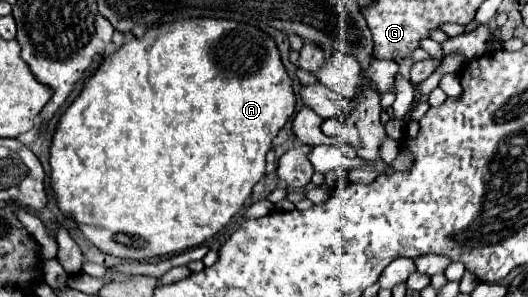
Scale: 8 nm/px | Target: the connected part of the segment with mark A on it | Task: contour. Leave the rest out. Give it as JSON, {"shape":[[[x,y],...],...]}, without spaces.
{"shape":[[[178,18],[166,24],[152,26],[144,32],[142,38],[132,38],[116,48],[110,56],[106,56],[92,72],[92,76],[84,82],[78,98],[60,116],[50,148],[52,190],[56,194],[58,208],[64,212],[64,216],[70,216],[78,222],[86,240],[112,256],[146,260],[196,248],[218,234],[244,206],[246,198],[252,194],[254,184],[258,184],[266,172],[266,154],[272,148],[272,140],[294,114],[294,110],[296,94],[292,88],[292,78],[282,64],[274,38],[268,32],[252,24],[226,18]]]}

